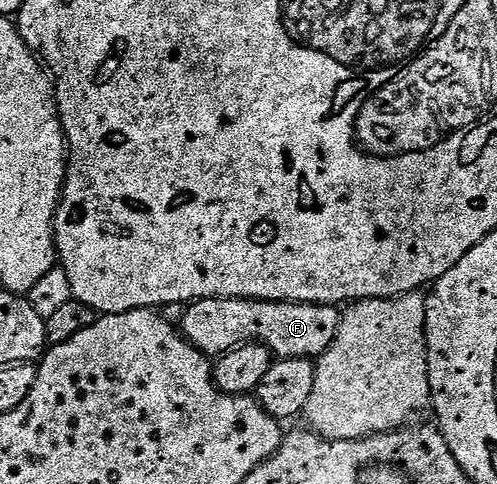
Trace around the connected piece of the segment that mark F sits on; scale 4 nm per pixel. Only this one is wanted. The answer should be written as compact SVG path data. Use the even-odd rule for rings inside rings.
M225 296L195 300L183 312L186 313L182 316L182 324L180 323L182 335L211 358L217 358L236 346L251 342L268 345L275 357L284 360L317 358L325 354L328 346L332 346L342 321L342 312L332 304L290 304L287 300L228 300Z

